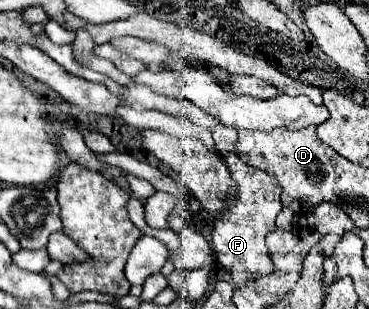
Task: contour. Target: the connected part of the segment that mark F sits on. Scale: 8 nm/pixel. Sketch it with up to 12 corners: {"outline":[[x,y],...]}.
{"outline":[[212,127],[236,197],[212,231],[234,285],[272,271],[264,235],[282,187],[236,155],[234,127]]}

